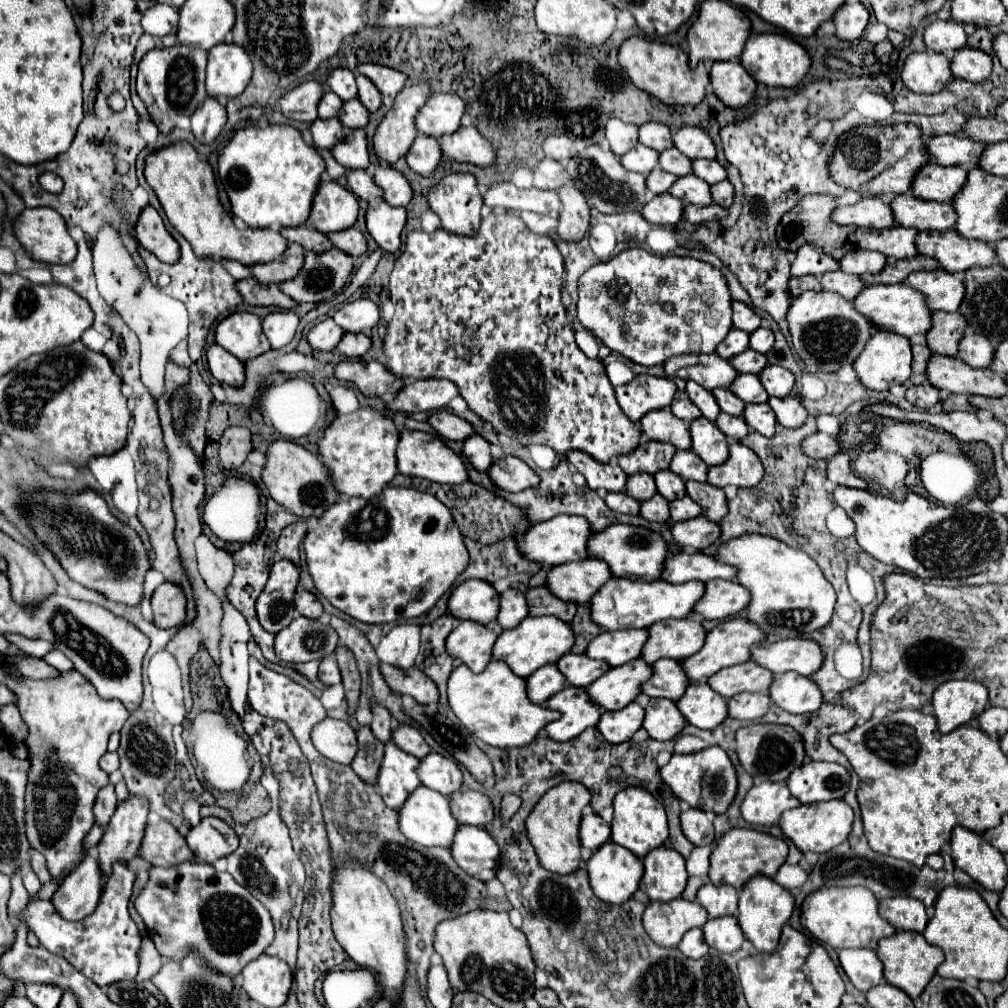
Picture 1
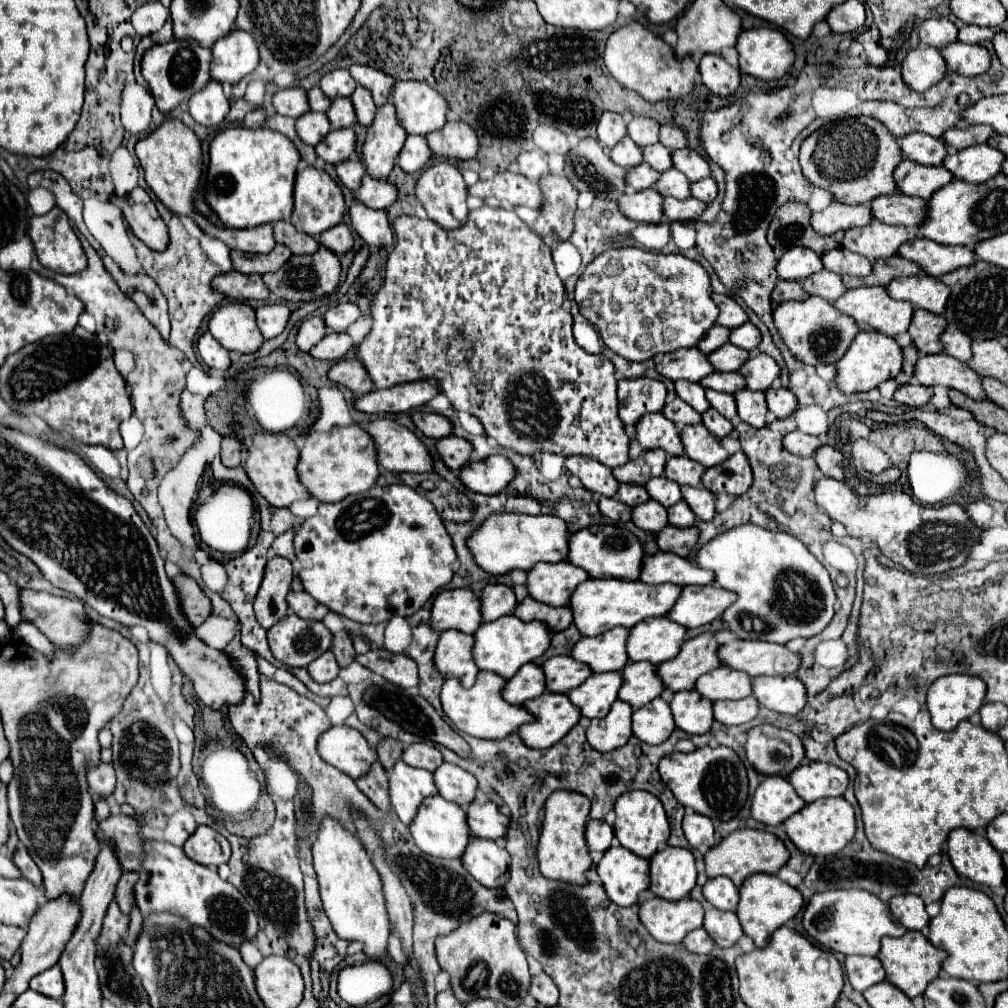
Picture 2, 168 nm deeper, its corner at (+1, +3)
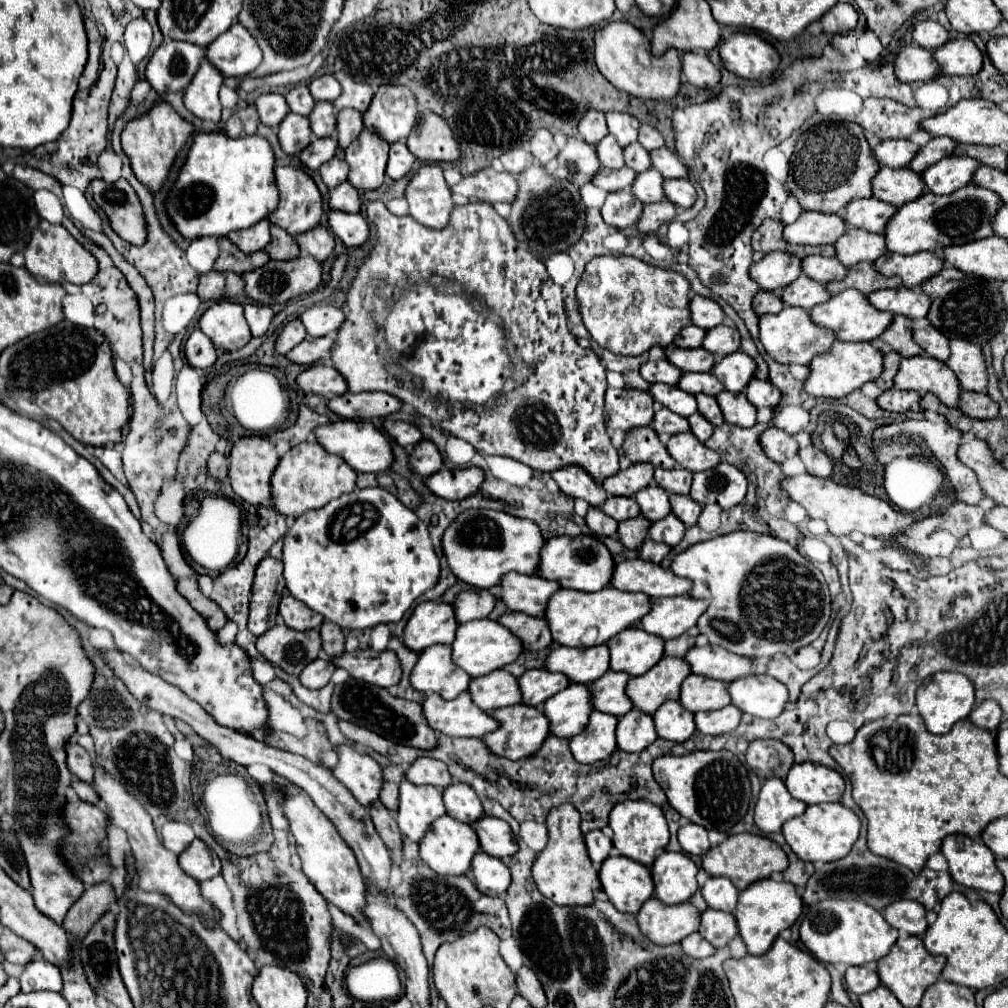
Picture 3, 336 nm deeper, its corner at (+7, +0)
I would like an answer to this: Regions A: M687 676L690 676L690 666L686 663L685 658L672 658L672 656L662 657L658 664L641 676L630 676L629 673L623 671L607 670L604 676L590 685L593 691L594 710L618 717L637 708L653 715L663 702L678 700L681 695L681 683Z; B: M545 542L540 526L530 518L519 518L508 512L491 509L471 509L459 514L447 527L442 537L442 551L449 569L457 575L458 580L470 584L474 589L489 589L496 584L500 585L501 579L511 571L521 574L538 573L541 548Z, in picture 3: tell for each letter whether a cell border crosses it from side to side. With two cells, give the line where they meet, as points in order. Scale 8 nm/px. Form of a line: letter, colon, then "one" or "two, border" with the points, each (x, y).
A: two, border (632, 676), (626, 683), (625, 688), (634, 707)
B: one

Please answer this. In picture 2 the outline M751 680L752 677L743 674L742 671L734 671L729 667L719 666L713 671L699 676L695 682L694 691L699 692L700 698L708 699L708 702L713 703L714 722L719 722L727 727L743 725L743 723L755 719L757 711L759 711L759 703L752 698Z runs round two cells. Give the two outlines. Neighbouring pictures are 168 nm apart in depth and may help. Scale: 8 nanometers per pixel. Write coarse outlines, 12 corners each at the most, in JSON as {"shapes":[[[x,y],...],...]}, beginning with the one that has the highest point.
{"shapes":[[[719,666],[694,691],[708,702],[752,696],[752,677]],[[752,696],[719,701],[714,722],[727,727],[755,719],[759,703]]]}

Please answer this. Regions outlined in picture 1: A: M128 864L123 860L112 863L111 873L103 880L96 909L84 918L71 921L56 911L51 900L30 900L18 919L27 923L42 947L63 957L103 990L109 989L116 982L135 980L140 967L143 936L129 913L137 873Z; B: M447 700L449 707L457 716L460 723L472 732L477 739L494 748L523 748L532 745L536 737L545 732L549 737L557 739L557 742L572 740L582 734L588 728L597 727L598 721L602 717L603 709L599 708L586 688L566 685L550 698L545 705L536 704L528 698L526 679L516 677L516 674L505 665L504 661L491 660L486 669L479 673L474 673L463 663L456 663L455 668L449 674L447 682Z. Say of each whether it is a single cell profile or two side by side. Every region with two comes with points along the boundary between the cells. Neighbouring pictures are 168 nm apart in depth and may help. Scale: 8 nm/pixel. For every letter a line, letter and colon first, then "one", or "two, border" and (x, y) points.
A: one
B: two, border (544, 705), (551, 709), (556, 709), (561, 714), (544, 731)

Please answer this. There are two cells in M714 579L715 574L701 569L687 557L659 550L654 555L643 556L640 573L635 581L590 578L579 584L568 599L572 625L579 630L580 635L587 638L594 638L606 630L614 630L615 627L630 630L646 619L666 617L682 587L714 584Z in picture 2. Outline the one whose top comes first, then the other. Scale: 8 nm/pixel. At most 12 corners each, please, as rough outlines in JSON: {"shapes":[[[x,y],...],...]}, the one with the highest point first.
{"shapes":[[[643,556],[637,580],[646,586],[714,584],[715,574],[687,557]],[[586,579],[568,599],[572,625],[594,638],[666,617],[671,583]]]}

